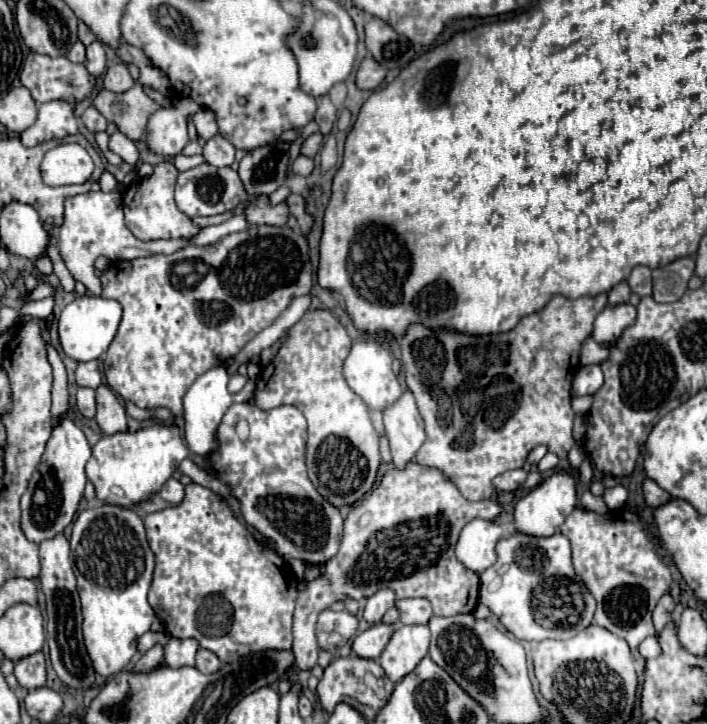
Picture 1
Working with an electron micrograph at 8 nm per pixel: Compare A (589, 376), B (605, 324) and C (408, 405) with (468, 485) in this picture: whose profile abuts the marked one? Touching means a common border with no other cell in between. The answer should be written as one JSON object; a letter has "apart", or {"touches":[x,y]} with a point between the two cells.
{"A":{"touches":[572,381]},"B":{"touches":[595,318]},"C":{"touches":[422,420]}}

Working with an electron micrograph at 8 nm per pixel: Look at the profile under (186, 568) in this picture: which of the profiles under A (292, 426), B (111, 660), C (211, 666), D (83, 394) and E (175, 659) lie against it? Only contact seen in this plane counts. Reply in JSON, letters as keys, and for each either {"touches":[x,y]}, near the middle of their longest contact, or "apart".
{"A":{"touches":[278,554]},"B":{"touches":[153,568]},"C":{"touches":[214,654]},"D":"apart","E":{"touches":[187,638]}}

